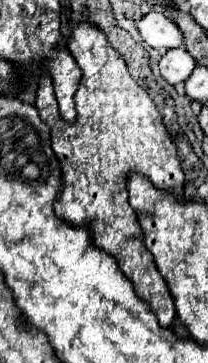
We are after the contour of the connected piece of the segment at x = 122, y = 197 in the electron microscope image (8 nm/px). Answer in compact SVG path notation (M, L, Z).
M77 24L69 40L69 50L83 72L75 94L75 124L67 124L61 118L49 76L39 80L35 102L41 120L51 128L53 152L61 162L63 190L55 200L55 214L71 226L87 228L95 242L93 246L117 258L119 270L131 280L137 296L151 308L161 328L171 328L175 320L173 296L141 240L137 214L127 200L127 180L131 172L137 172L149 178L159 190L183 190L185 174L175 142L147 90L131 78L125 60L111 48L97 26Z

